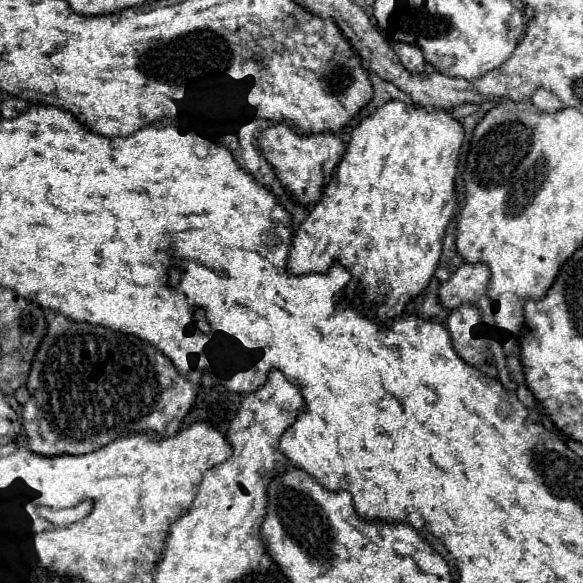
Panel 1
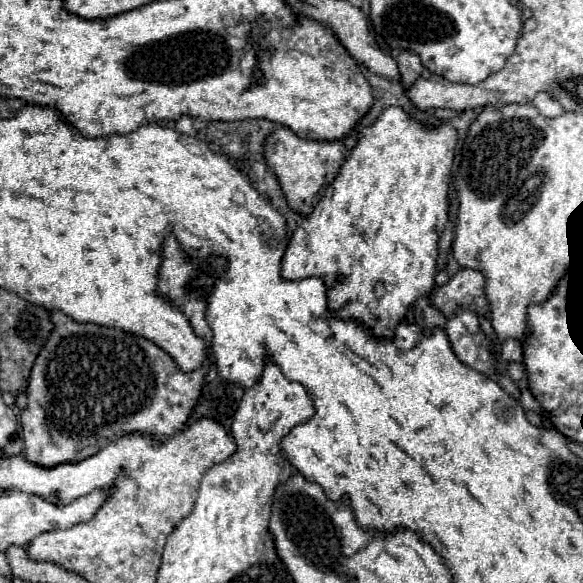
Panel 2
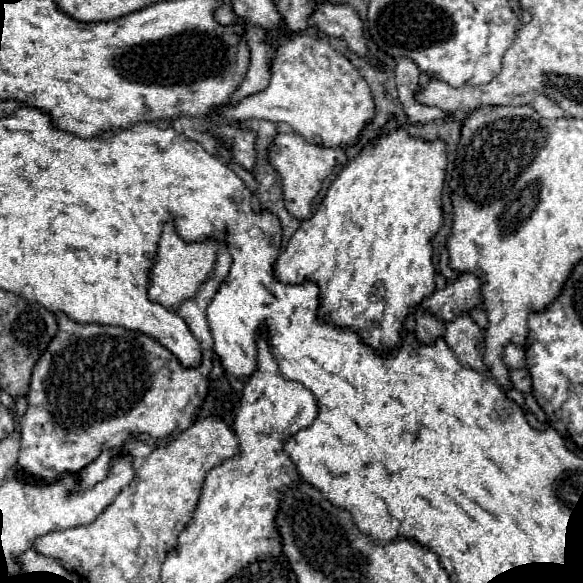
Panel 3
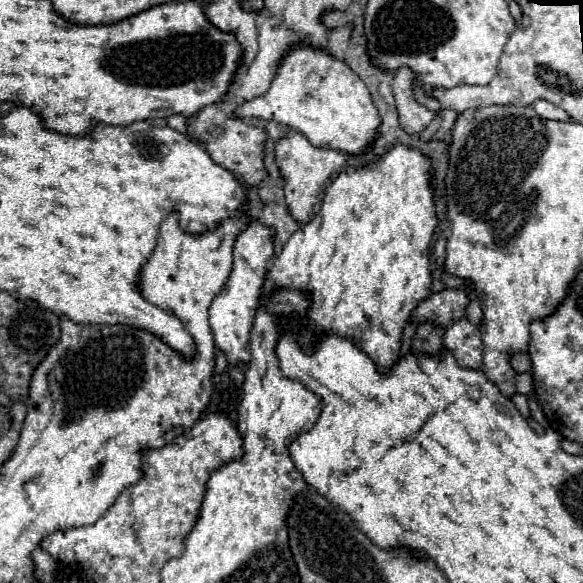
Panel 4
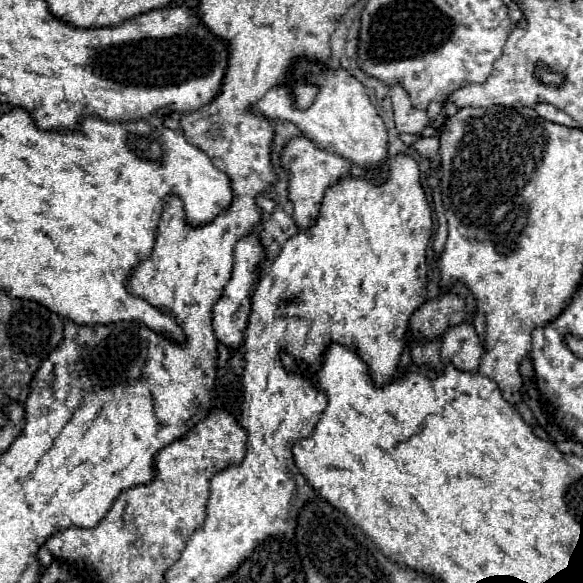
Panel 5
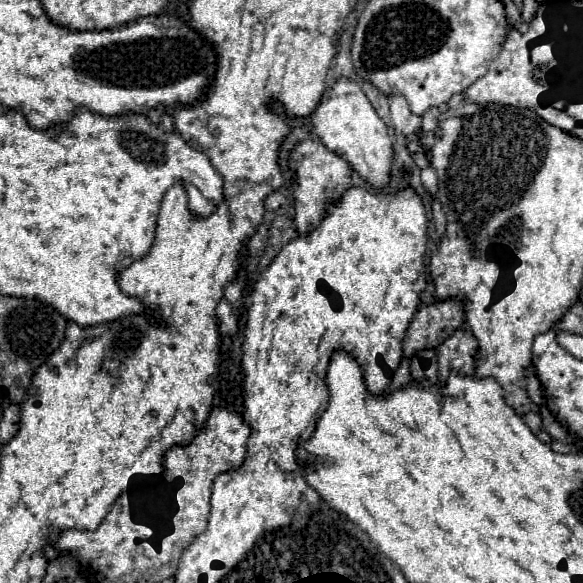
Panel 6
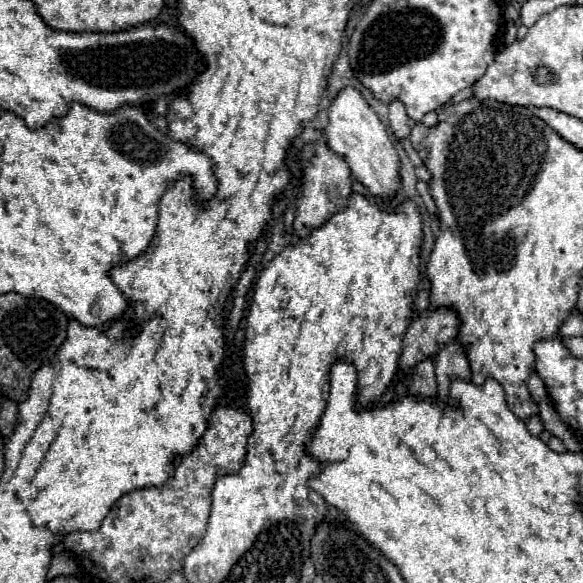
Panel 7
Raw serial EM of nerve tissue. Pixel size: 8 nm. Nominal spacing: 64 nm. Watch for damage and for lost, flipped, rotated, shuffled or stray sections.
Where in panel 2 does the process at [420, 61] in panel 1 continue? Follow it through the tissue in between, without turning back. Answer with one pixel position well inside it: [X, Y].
[410, 63]

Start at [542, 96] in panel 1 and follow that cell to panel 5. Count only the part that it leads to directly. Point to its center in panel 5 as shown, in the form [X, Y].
[547, 111]

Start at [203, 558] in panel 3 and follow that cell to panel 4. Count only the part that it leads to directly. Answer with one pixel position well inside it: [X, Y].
[236, 571]

